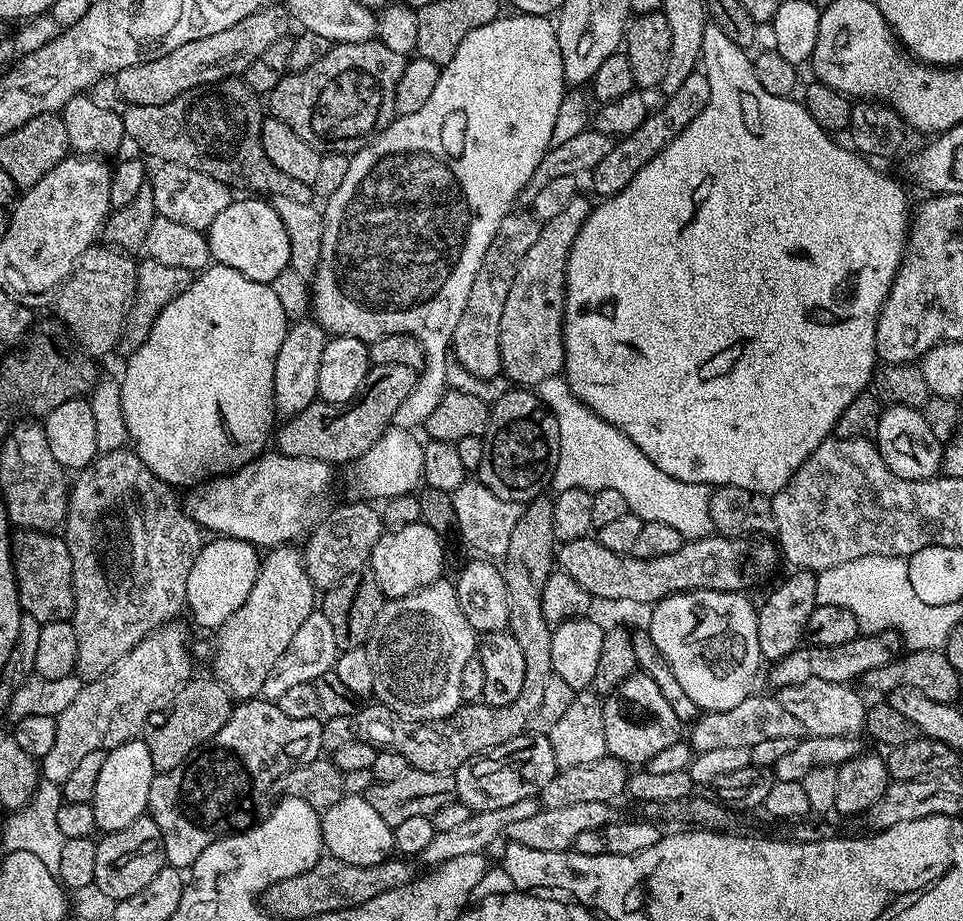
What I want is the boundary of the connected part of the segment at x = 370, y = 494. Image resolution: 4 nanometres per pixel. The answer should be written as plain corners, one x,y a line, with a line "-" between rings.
391,427
385,432
366,454
352,461
343,469
344,484
348,487
349,497
364,502
385,502
396,496
415,493
424,478
424,444
419,435
401,428

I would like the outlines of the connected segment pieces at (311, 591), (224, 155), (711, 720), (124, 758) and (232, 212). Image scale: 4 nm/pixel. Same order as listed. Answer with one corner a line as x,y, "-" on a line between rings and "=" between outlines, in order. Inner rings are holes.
296,546
273,548
261,559
260,572
250,594
247,594
242,606
239,606
215,633
216,653
212,656
212,668
216,672
213,673
215,679
219,680
237,701
243,702
260,696
262,682
266,682
266,674
274,670
274,662
282,658
286,646
290,646
290,638
298,634
302,622
306,622
306,618
310,618
310,614
317,607
318,589
308,577
301,549
292,547
=
243,79
219,80
216,84
194,88
162,106
127,105
122,112
124,134
142,151
157,156
157,161
190,166
229,186
237,186
245,180
256,191
253,193
268,198
281,196
294,198
294,202
313,203
313,185
282,174
282,170
266,158
260,145
266,112
260,109
260,100
=
753,694
742,702
738,702
738,706
734,706
734,710
703,713
691,725
691,728
690,747
693,753
719,750
719,748
725,746
738,746
750,750
754,746
758,746
758,742
763,740
769,738
797,738
802,732
798,718
791,716
787,712
786,706
782,706
775,695
759,696
759,694
=
143,739
128,740
104,753
102,770
98,774
98,786
94,786
94,798
90,801
94,810
94,822
101,833
126,830
130,822
148,812
150,786
156,777
154,762
150,762
150,750
=
264,198
252,199
256,200
233,199
232,204
210,222
206,230
208,245
215,263
230,266
254,282
271,284
292,263
290,234
286,234
286,226
282,226
282,218
278,218
278,210
274,210
272,203

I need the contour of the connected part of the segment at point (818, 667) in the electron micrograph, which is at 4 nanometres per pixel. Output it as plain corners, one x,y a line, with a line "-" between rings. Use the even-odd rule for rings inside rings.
893,630
861,634
855,636
850,642
842,642
842,646
830,646
829,648
801,646
790,654
786,654
786,658
775,661
771,665
773,689
798,686
802,682
810,682
811,680
852,684
863,678
870,670
874,670
878,666
886,666
901,655
901,652
900,633

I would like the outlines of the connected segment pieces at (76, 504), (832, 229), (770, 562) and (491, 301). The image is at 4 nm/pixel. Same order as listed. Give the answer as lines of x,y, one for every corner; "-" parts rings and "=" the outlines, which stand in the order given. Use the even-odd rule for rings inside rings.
101,451
96,459
79,473
80,476
71,485
70,492
74,497
74,502
68,505
68,519
62,525
62,540
70,550
70,562
72,563
72,585
74,586
74,614
71,623
74,633
77,634
78,652
75,675
79,676
81,681
97,680
102,678
113,668
122,657
127,654
142,638
146,638
157,628
163,628
165,624
175,621
180,611
184,612
187,605
187,575
190,574
191,564
195,556
202,547
202,529
196,524
184,511
181,501
176,500
173,485
160,480
151,470
149,470
142,458
137,456
135,451
128,452
104,452
=
711,22
705,23
700,59
704,77
710,82
710,102
706,102
706,110
702,110
702,114
698,114
698,118
694,118
694,122
690,122
682,128
678,138
674,138
674,142
670,142
657,156
650,158
650,162
646,162
646,166
642,166
642,170
638,170
638,174
634,174
634,178
630,182
630,186
626,186
626,190
622,190
617,196
601,199
600,205
597,208
595,205
589,211
586,222
578,230
578,238
574,238
574,246
570,250
570,258
566,266
564,372
570,390
574,390
576,397
591,412
598,414
598,418
602,418
606,422
610,422
610,426
622,430
622,434
626,434
626,438
630,438
630,442
634,442
634,446
638,446
638,450
642,450
642,454
646,454
646,458
650,458
650,462
654,462
654,466
658,466
658,470
662,470
670,478
709,486
729,484
730,486
742,486
742,490
775,494
782,491
786,482
790,482
790,478
796,473
798,466
802,466
802,462
806,462
806,458
810,458
812,451
823,440
829,439
833,435
842,410
846,410
846,406
850,406
850,402
854,402
854,398
858,398
860,393
871,385
872,377
878,367
876,327
880,311
886,302
888,291
896,277
896,271
900,269
900,263
908,243
910,204
908,208
907,190
894,177
879,172
875,168
877,166
875,163
869,162
851,147
839,148
832,141
835,139
830,133
822,126
818,126
818,122
814,122
814,118
810,118
810,114
804,109
803,103
799,99
792,96
775,96
762,90
762,82
758,82
752,69
753,57
748,55
745,48
738,46
738,42
730,42
726,30
722,30
717,24
=
709,534
702,537
701,540
690,540
685,542
678,550
674,550
674,554
662,554
662,558
638,558
631,554
623,556
622,554
614,554
614,550
606,550
606,546
600,544
599,539
593,538
591,535
583,536
577,540
571,540
568,544
560,544
558,551
554,556
555,563
558,565
559,571
570,574
570,578
574,578
574,582
578,582
578,586
582,586
582,590
586,590
597,601
600,600
629,600
632,604
648,604
647,606
655,606
659,600
664,600
667,596
674,595
675,592
691,592
697,588
704,588
707,592
744,592
749,590
754,584
760,584
772,571
776,568
776,563
781,563
782,553
775,543
768,538
748,538
744,539
738,536
722,536
719,534
=
513,210
502,218
502,226
494,234
490,242
490,250
486,250
486,258
482,258
482,266
474,277
474,286
470,286
470,298
466,298
466,310
462,310
462,318
458,318
458,326
454,326
451,355
469,372
480,380
488,380
491,376
500,376
500,327
502,326
502,310
506,307
506,298
510,295
510,286
514,286
514,274
518,274
518,266
522,266
522,258
526,258
526,250
534,246
538,239
541,221
531,211

